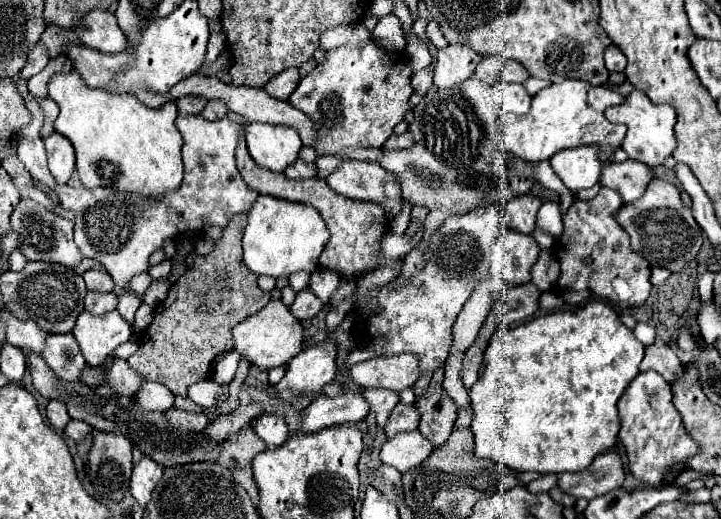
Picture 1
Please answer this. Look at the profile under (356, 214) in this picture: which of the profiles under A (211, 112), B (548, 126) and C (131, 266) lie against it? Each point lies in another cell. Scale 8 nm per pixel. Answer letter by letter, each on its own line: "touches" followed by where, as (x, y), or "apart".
A: apart
B: apart
C: touches (239, 171)

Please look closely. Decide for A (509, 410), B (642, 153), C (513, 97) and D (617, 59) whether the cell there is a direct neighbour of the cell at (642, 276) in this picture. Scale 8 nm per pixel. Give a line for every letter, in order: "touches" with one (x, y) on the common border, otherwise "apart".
A: touches (603, 300)
B: apart
C: apart
D: apart

